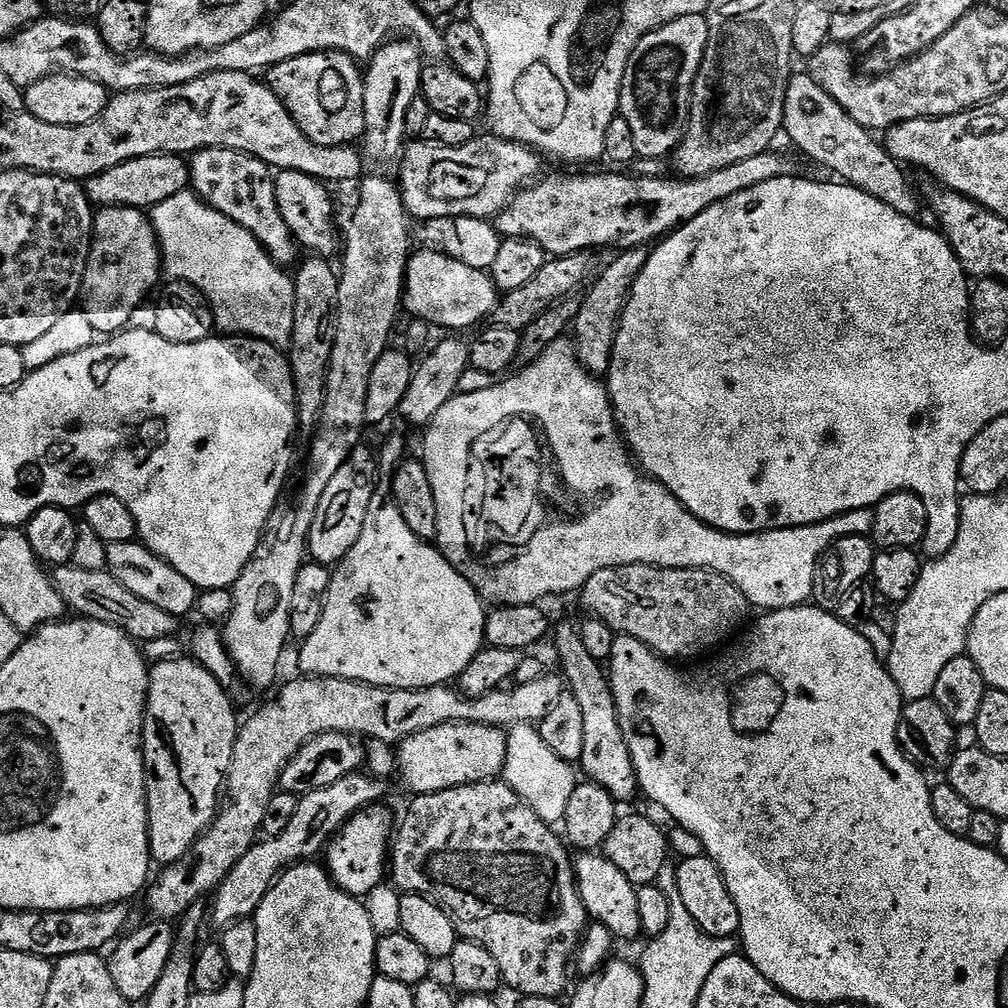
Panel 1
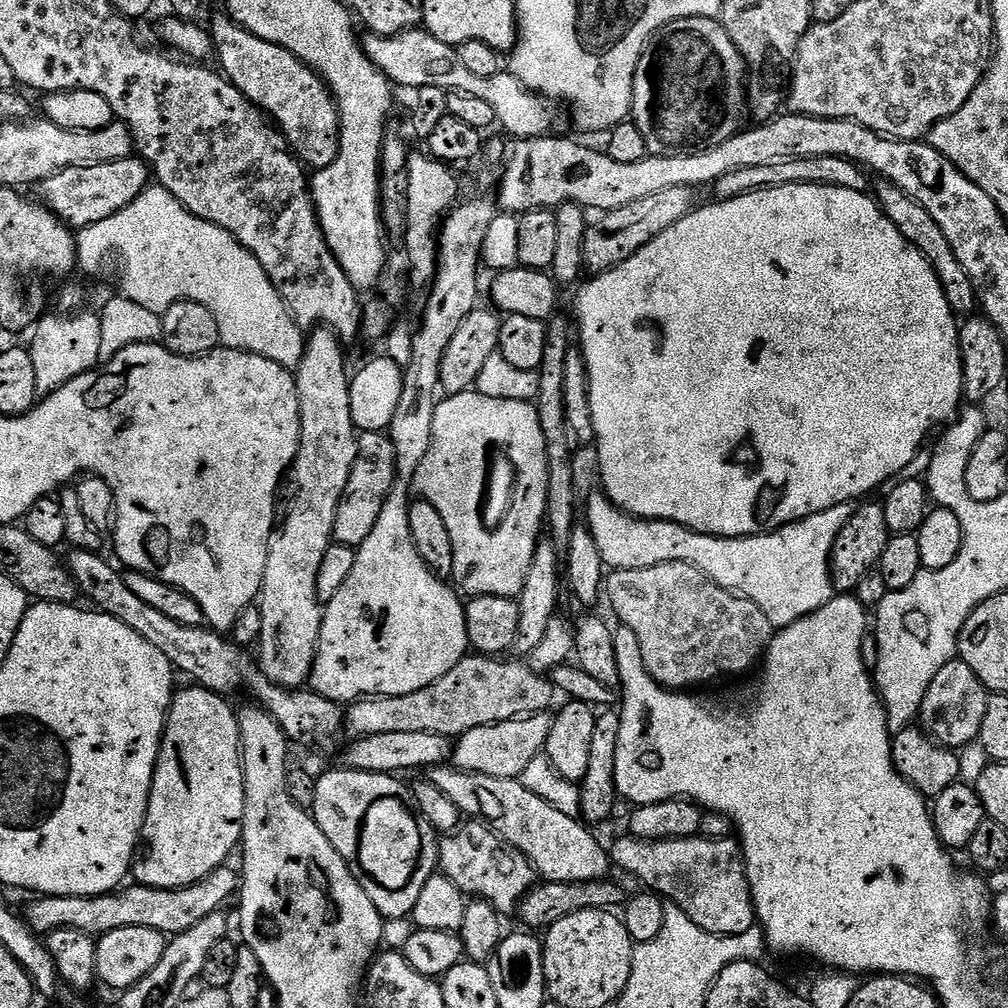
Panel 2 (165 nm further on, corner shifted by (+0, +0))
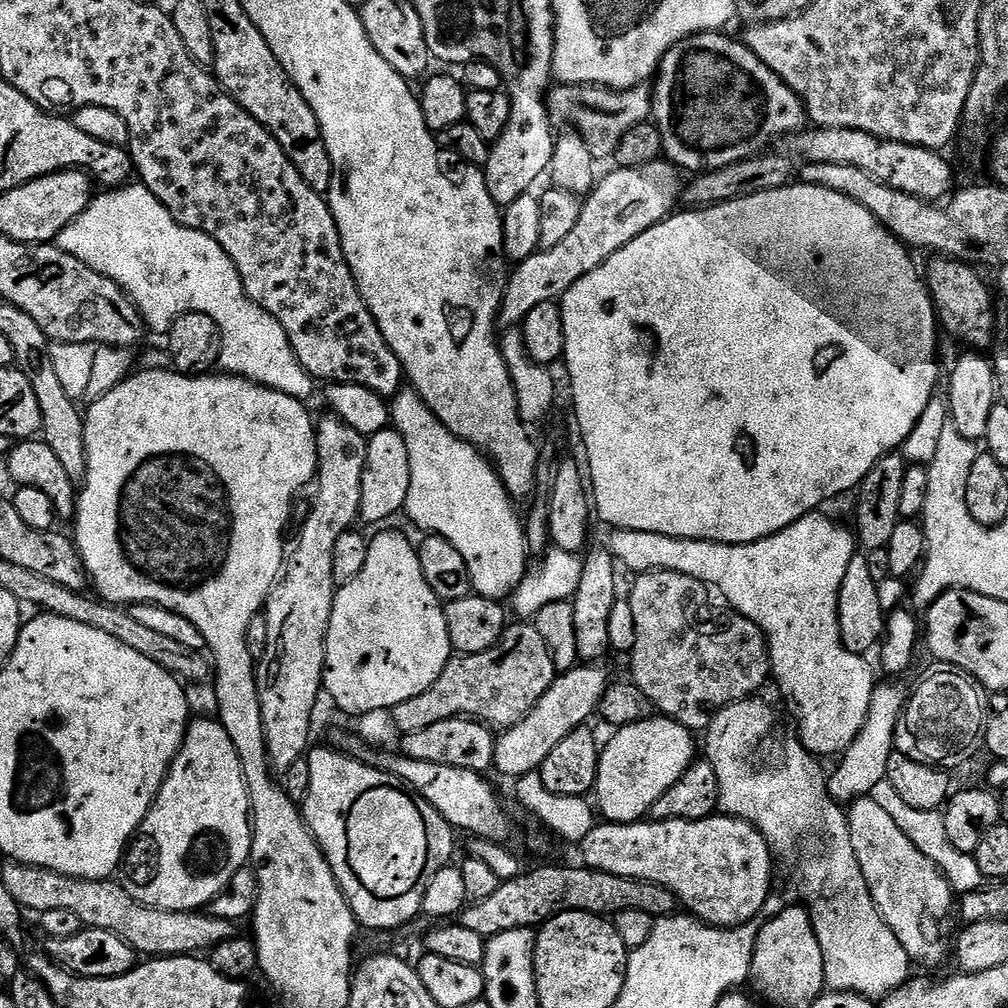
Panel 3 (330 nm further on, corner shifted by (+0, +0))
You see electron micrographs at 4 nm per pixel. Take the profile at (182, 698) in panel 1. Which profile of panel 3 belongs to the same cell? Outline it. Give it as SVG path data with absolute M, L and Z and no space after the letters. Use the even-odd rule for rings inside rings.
M193 719L188 725L182 746L178 754L172 760L172 767L168 770L168 776L164 785L160 787L159 794L152 804L152 808L146 814L146 818L140 823L140 830L126 849L126 855L122 861L122 883L124 889L140 904L145 904L158 910L170 910L171 912L194 912L204 910L211 905L214 898L218 898L230 886L234 874L242 870L249 863L252 855L252 817L248 803L248 787L242 770L242 762L238 758L238 750L234 750L234 742L230 742L230 734L220 724L219 719L196 720Z

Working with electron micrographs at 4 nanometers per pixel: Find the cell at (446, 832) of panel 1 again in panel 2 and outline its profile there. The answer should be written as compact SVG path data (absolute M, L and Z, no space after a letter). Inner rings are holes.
M468 823L440 840L439 871L448 876L450 882L454 882L454 886L464 892L465 897L487 900L501 914L515 913L524 895L531 892L537 883L536 868L519 849L508 844L503 836L498 835L487 824Z

